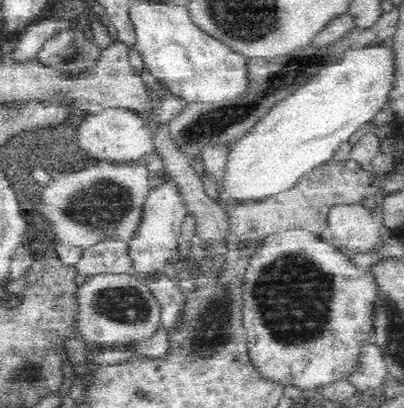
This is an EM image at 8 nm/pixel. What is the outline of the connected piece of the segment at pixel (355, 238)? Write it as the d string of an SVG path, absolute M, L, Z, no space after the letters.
M341 204L334 205L328 213L327 225L325 227L327 237L337 246L354 253L370 253L375 250L381 241L380 228L384 227L384 217L382 211L379 210L375 214L364 207L363 204Z

